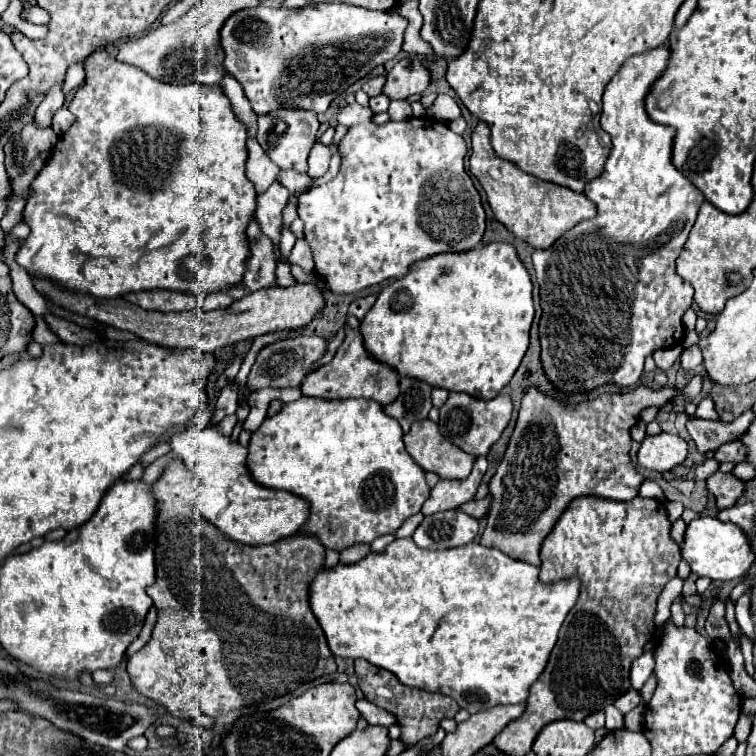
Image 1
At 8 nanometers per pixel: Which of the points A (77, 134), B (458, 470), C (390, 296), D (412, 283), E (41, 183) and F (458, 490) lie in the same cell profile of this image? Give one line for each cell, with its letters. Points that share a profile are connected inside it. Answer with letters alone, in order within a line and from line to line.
A E
B
C D
F

